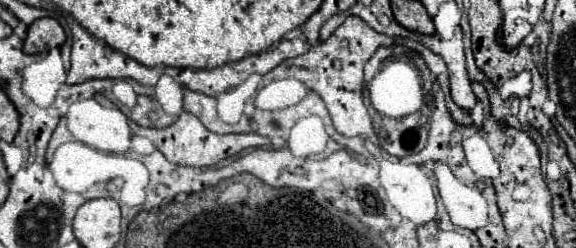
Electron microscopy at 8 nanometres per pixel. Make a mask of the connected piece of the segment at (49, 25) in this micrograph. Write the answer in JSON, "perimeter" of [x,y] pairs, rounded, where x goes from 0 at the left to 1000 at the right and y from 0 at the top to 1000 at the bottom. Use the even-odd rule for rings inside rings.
{"perimeter":[[[76,69],[59,85],[49,109],[45,157],[42,157],[42,206],[59,222],[59,214],[80,214],[94,190],[104,190],[115,165],[115,133],[104,109],[104,93],[90,69]]]}

